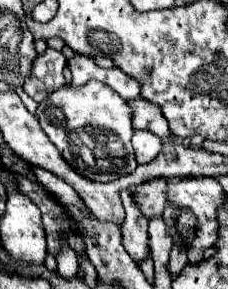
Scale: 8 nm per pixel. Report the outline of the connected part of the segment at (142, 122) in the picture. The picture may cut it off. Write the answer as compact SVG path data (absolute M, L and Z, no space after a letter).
M136 98L136 100L130 100L128 106L132 108L134 116L132 116L132 124L134 128L142 128L142 130L150 130L154 132L156 136L160 138L166 138L170 136L170 128L168 128L168 122L164 120L160 108L156 108L156 104L148 104L148 100L144 98Z

